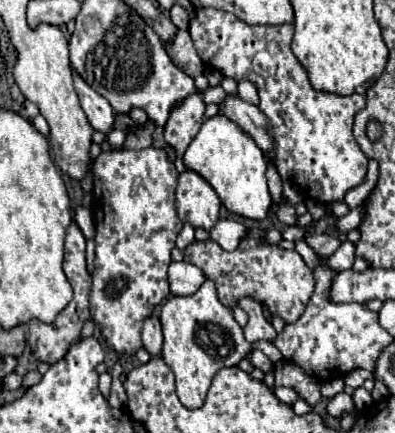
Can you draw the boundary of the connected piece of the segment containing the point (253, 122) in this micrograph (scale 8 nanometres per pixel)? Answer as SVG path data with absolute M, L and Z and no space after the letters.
M228 94L218 106L224 116L228 116L232 122L236 122L244 132L248 132L254 138L254 142L262 148L264 154L272 156L274 142L272 142L272 136L268 130L268 120L260 112L258 106L246 104L236 94Z

